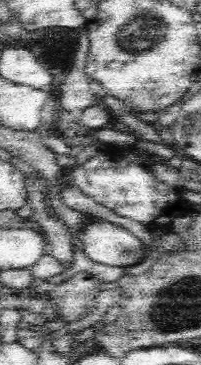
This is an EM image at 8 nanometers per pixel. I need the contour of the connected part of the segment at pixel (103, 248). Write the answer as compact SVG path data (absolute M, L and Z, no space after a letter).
M101 220L88 224L80 232L78 240L93 262L105 266L135 266L142 262L149 251L149 246L130 230Z

